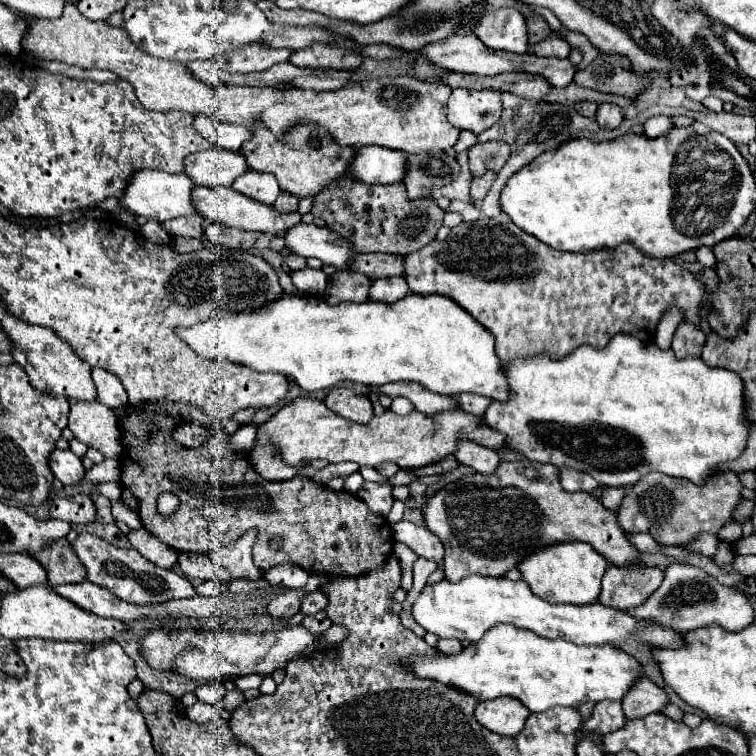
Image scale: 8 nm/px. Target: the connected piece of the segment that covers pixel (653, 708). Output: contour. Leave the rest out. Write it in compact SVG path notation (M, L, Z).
M637 678L633 690L629 690L629 694L625 694L625 698L621 700L621 706L625 718L631 720L659 712L667 702L667 694L657 684L653 684L649 678Z

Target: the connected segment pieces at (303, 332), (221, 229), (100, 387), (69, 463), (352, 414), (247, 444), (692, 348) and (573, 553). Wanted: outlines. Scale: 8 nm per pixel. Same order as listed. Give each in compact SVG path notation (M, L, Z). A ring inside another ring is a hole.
M281 294L277 302L257 310L219 310L213 318L207 318L195 326L177 328L177 336L203 358L229 360L259 372L279 372L293 378L295 384L307 392L333 388L343 380L359 382L371 386L373 390L387 382L411 380L437 394L473 392L491 400L507 400L507 380L503 376L503 364L495 354L493 336L461 306L457 306L457 302L451 302L451 298L439 294L407 294L393 304L367 300L361 304L341 302L337 306L331 306L317 296Z
M211 222L205 228L205 236L213 242L213 244L221 244L227 248L239 248L239 250L249 250L255 246L255 240L259 238L259 232L247 232L247 230L239 230L239 228L231 228L219 222Z
M91 368L93 384L97 386L97 402L105 404L107 408L119 408L127 402L127 392L121 384L121 380L115 378L115 374L103 370L103 368Z
M55 448L49 454L49 468L51 468L53 476L57 480L61 480L65 486L77 484L83 478L83 474L85 474L81 458L77 458L71 450Z
M333 388L325 398L325 406L353 422L367 424L373 418L369 396L361 396L351 388Z
M247 424L247 426L241 426L233 438L231 438L231 444L237 448L237 452L249 452L255 444L255 438L257 438L257 424Z
M681 322L677 326L675 336L673 336L673 346L671 346L677 358L699 356L703 346L705 346L705 334L701 332L699 326L693 326L689 322Z
M557 542L557 546L549 546L545 550L537 550L529 554L529 558L521 560L517 568L521 572L523 582L537 594L539 598L551 604L593 604L601 592L601 578L607 568L607 560L597 554L589 544L583 542Z

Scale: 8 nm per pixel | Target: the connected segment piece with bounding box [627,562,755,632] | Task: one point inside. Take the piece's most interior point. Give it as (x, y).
(688, 598)

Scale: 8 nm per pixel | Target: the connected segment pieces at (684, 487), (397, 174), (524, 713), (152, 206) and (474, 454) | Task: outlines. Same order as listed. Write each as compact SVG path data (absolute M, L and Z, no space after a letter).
M731 470L713 472L713 478L709 478L709 482L703 482L703 484L693 484L689 480L679 478L679 480L675 480L675 486L673 486L671 476L661 474L661 472L649 472L641 478L641 482L627 488L627 494L617 510L617 522L625 532L645 532L645 534L651 534L659 544L677 546L677 544L689 542L695 534L701 534L701 532L717 534L723 524L733 520L731 514L733 514L733 508L737 506L737 502L741 500L741 496L739 496L741 490L743 490L743 486L741 486L737 474Z
M361 146L357 148L347 172L353 178L367 184L403 182L405 152L397 152L397 150L389 150L381 146Z
M495 698L489 702L479 702L475 708L475 720L491 732L499 736L515 736L521 732L525 720L529 718L529 710L517 702L517 698Z
M139 170L129 178L129 186L121 194L121 208L133 216L145 216L149 220L165 222L195 212L191 204L193 182L185 174L167 174L159 170Z
M459 442L459 450L455 454L455 458L465 466L475 468L481 474L493 474L493 470L497 470L499 466L499 454L495 450L489 450L485 446L479 446L475 442Z

